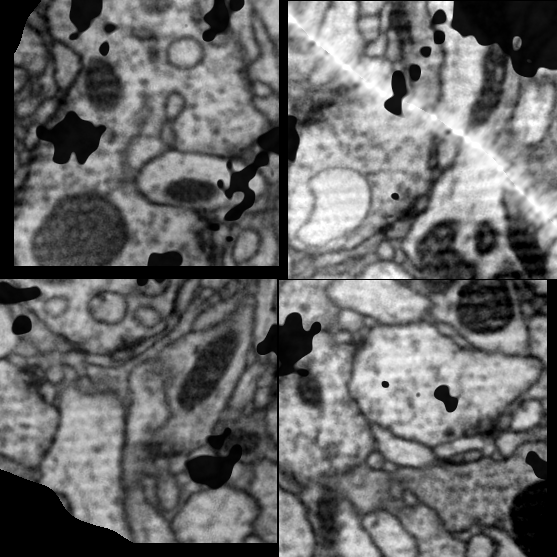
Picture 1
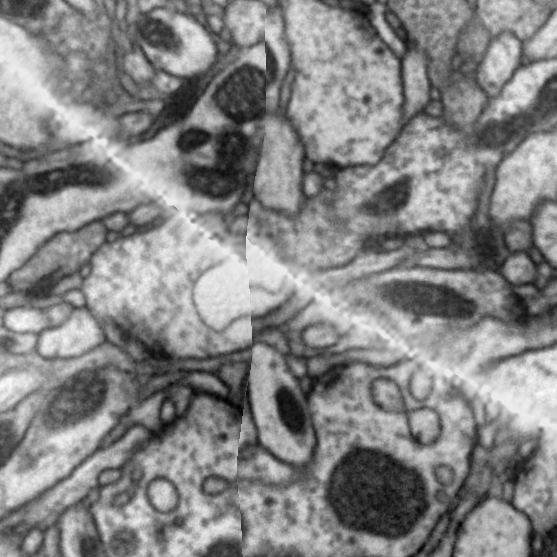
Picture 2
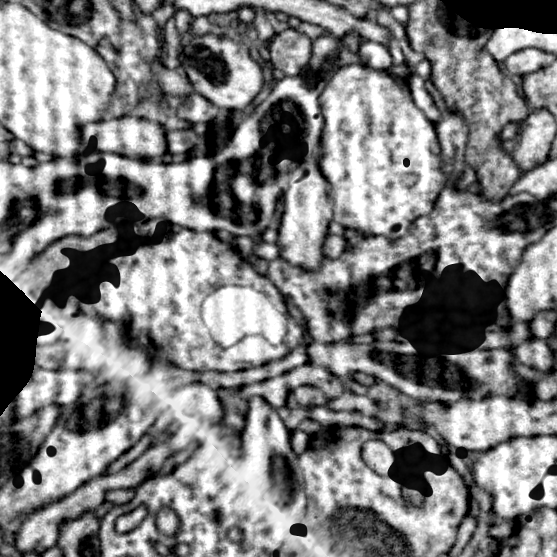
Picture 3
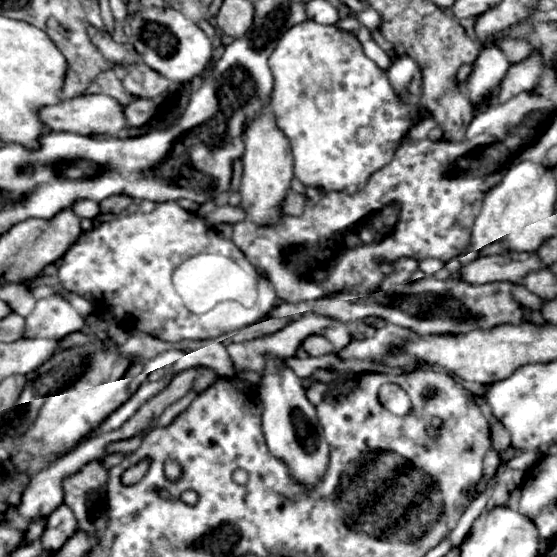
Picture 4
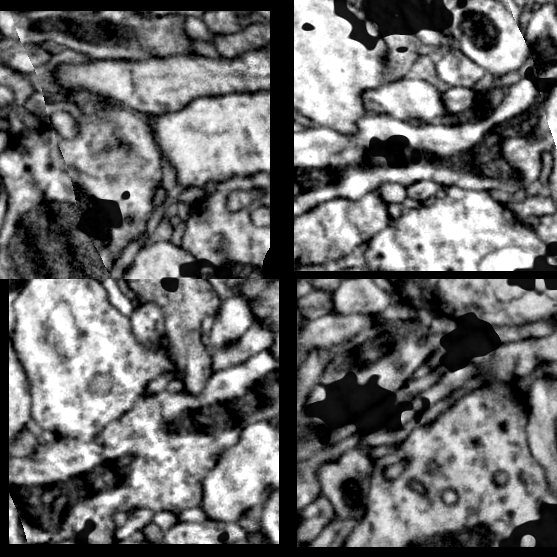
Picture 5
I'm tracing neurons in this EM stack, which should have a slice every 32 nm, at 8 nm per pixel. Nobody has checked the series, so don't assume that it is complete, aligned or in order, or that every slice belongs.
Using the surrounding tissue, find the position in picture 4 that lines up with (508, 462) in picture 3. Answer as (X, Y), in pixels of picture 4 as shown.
(524, 392)

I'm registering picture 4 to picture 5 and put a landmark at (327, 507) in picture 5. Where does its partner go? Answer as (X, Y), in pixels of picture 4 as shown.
(69, 516)

